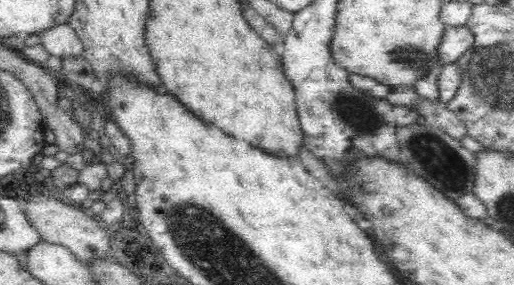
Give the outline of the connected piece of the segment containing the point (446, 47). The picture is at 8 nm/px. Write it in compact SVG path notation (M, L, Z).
M466 24L454 27L447 26L444 35L439 48L443 65L460 60L474 46L474 32Z

